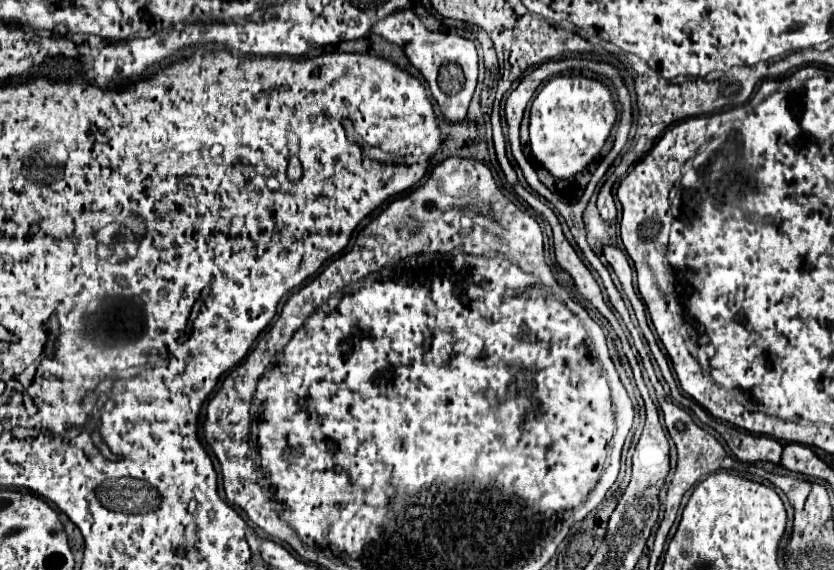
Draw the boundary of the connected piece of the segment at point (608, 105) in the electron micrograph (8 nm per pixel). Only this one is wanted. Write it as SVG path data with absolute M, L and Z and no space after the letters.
M579 74L554 76L538 92L530 108L532 156L554 178L570 180L598 156L614 122L616 102L606 84Z

